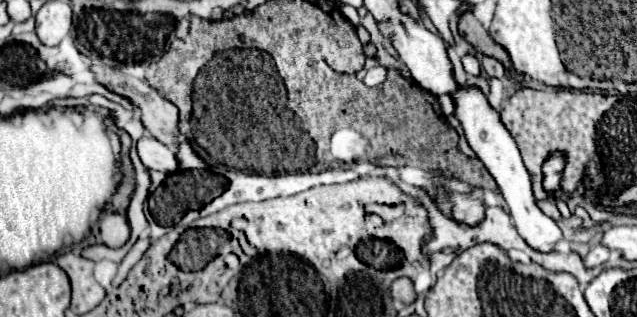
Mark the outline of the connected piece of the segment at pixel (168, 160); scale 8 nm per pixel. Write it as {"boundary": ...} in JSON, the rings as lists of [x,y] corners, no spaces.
{"boundary":[[[142,137],[138,141],[138,155],[140,155],[142,163],[148,169],[156,169],[156,171],[164,171],[164,173],[174,173],[180,167],[180,163],[176,159],[176,151],[166,147],[166,145],[162,145],[154,137]]]}

